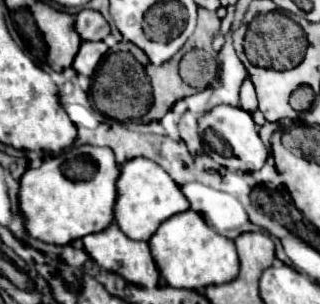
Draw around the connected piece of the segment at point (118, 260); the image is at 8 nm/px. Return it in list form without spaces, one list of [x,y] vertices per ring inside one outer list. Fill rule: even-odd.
[[[111,223],[107,229],[99,231],[99,233],[91,233],[85,235],[83,239],[83,249],[87,251],[87,255],[103,269],[121,275],[125,281],[133,283],[133,285],[141,285],[141,287],[153,287],[159,281],[159,271],[155,267],[155,261],[151,257],[149,245],[145,241],[133,241],[129,239],[119,227],[117,223]]]

